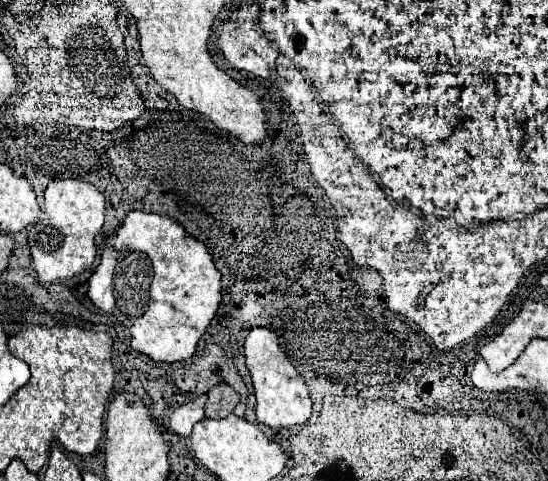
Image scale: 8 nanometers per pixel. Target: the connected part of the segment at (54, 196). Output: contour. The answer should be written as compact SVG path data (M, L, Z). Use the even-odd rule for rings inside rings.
M77 179L51 181L43 195L41 221L29 229L29 249L39 279L49 283L71 279L85 271L95 259L95 235L103 221L105 197L95 185Z

